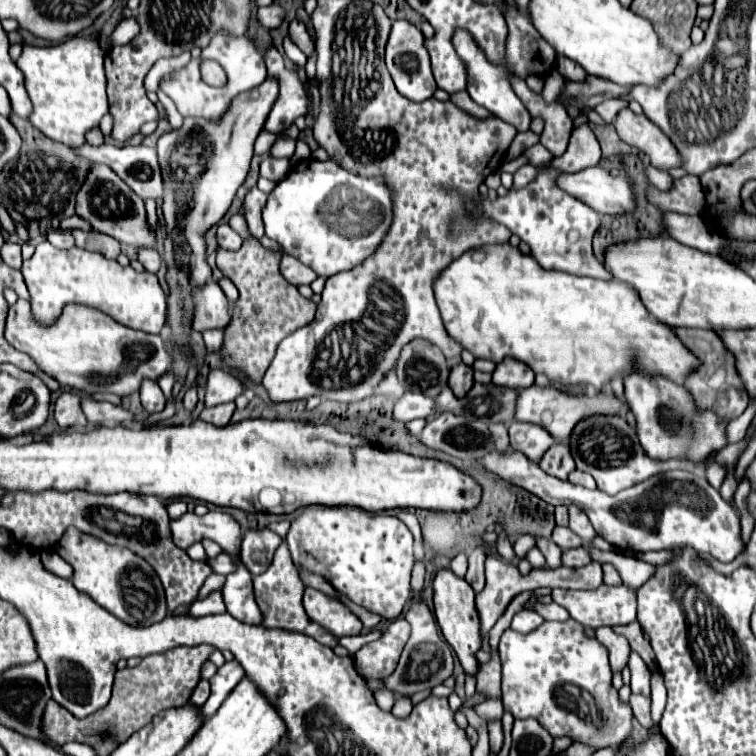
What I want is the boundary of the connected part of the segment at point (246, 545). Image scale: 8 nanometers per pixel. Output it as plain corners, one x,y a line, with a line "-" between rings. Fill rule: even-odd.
248,528
242,538
242,562
250,574
262,574
270,566
276,548
282,544
282,538
268,528

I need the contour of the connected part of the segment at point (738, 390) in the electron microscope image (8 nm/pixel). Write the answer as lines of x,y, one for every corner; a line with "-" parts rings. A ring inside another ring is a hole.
674,330
674,332
698,358
702,358
702,370
698,370
698,374
690,376
690,382
686,382
686,388
694,394
694,398
698,398
698,406
710,406
712,410
718,410
718,414
730,414
730,420
740,416
746,410
750,396
734,366
734,354
730,354
722,338
712,330

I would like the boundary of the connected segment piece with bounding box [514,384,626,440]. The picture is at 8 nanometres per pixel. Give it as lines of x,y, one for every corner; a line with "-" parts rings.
530,386
526,390
518,392
518,402
516,402
516,412
514,412
514,420
518,422
530,422
530,424
538,424
544,430
548,430
554,438
566,440
570,436
570,430
576,426
578,418
586,418
586,414
622,414
626,408
626,404
622,400
618,400
612,394
592,394
592,396
580,396
580,398
570,398
566,394
562,394
556,388
540,388
540,386

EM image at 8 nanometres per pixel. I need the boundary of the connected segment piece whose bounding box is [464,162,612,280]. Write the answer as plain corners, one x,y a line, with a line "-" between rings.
550,162
538,166
538,176
524,188
510,188
506,196
496,196
490,200
488,196
464,198
464,208
470,220
486,218
490,222
506,226
512,234
516,234
522,242
530,246
532,258
546,270
562,270
576,276
594,276
600,280
610,280
610,272
594,258
592,238
600,228
602,216
586,206
582,200
570,196
562,188
558,188
556,180
562,172
552,168

